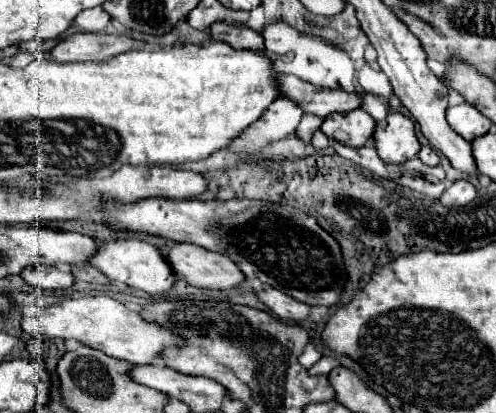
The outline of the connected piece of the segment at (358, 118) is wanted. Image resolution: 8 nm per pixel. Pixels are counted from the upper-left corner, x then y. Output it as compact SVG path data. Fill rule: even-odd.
M361 107L353 109L349 113L331 113L323 119L323 125L319 127L329 139L335 139L349 147L361 147L365 145L375 129L375 121L369 113L365 113Z

